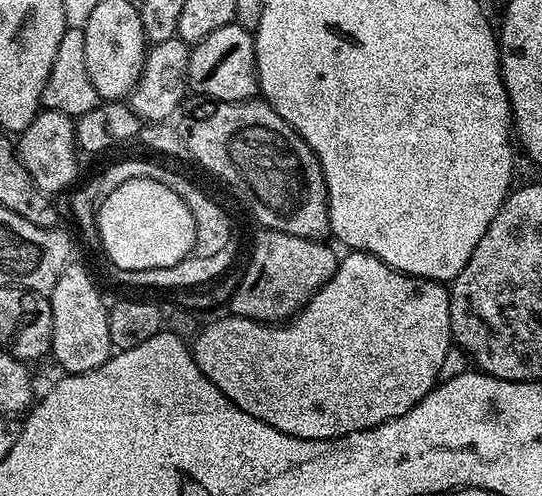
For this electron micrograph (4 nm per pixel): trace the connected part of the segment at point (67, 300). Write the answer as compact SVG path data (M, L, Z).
M71 263L59 275L52 293L48 294L53 316L51 357L65 368L66 374L82 373L99 367L114 352L109 330L107 301L101 298L93 277L77 263Z

